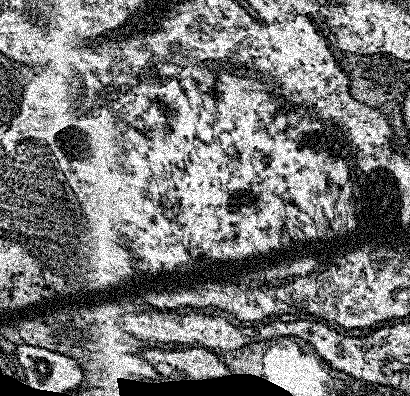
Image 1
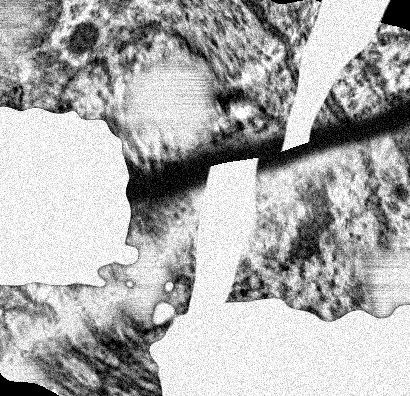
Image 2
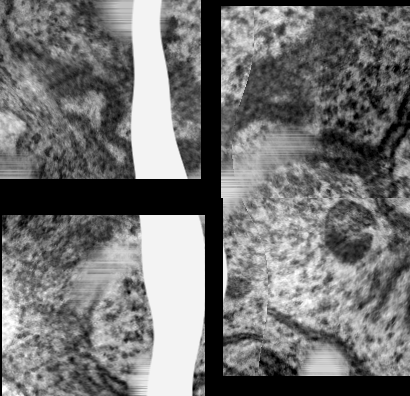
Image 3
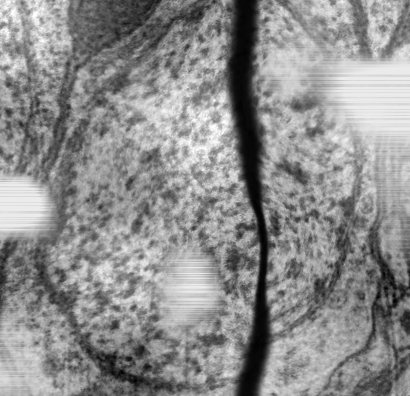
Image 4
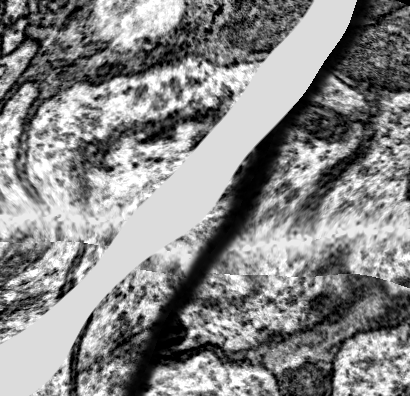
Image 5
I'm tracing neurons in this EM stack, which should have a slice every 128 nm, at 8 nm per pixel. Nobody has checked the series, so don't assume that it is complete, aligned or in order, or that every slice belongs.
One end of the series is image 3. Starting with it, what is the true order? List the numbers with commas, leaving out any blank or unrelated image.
3, 5, 1, 2, 4

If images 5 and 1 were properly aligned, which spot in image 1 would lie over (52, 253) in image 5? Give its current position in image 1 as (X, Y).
(336, 352)

